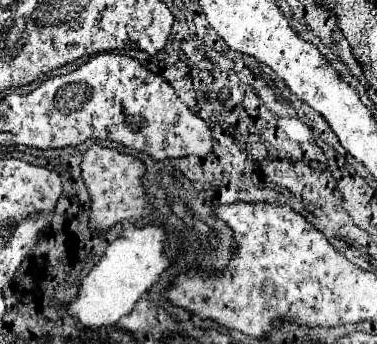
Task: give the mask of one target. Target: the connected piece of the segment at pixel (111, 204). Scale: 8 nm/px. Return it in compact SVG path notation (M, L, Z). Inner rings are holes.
M93 145L83 155L81 175L83 175L83 181L89 189L91 201L93 201L91 227L107 231L115 223L139 219L139 211L143 211L143 207L151 207L145 199L145 191L141 185L143 173L145 173L145 169L143 169L143 163L139 159L125 155L125 153L119 153L115 149L109 149L109 147Z

